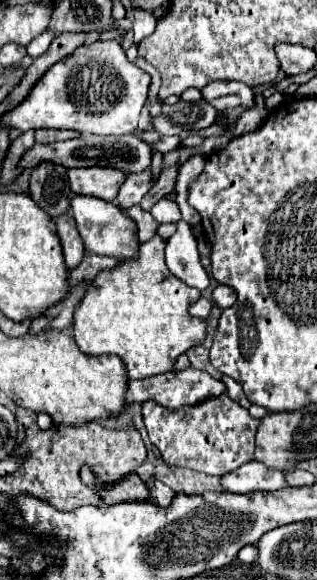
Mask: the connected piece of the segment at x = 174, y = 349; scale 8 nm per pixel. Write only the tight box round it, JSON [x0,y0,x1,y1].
[72,235,206,380]

